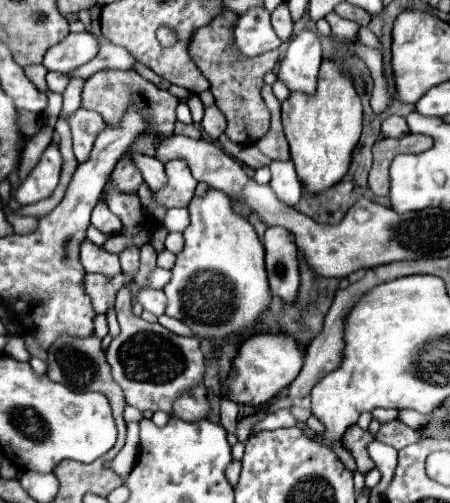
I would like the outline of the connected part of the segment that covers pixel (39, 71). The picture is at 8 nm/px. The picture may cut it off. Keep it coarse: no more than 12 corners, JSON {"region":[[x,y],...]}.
{"region":[[44,65],[26,67],[28,77],[40,91],[48,85]]}

